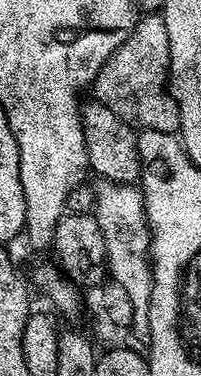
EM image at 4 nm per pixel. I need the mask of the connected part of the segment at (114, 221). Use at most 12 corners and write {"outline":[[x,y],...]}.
{"outline":[[100,179],[94,214],[130,334],[150,341],[152,237],[144,192]]}

